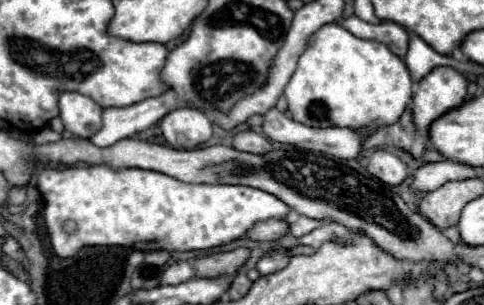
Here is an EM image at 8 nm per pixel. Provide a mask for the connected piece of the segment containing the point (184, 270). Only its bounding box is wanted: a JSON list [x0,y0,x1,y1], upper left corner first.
[161,260,197,284]

